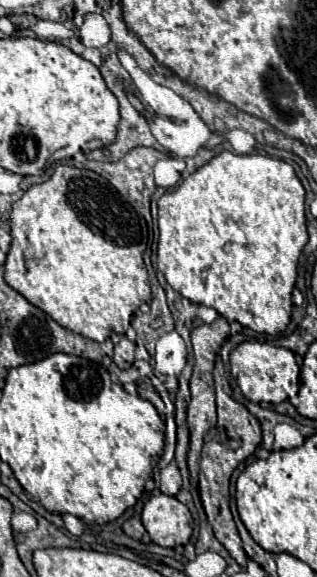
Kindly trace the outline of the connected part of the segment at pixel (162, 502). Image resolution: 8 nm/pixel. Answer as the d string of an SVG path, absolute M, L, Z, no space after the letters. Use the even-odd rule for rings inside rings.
M156 492L142 510L142 524L154 544L164 548L184 546L192 536L192 514L174 496Z

